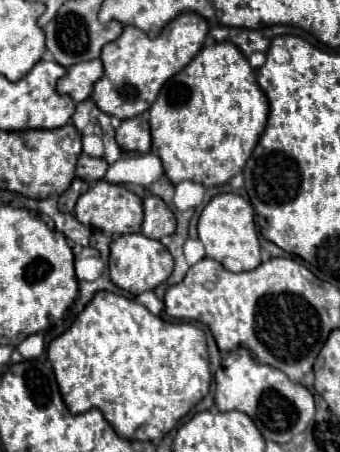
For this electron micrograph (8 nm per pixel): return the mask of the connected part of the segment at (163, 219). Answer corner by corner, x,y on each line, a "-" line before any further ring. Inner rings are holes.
150,195
144,199
144,223
142,223
142,233
152,239
160,239
164,235
174,233
176,229
176,217
174,213
166,207
166,203

